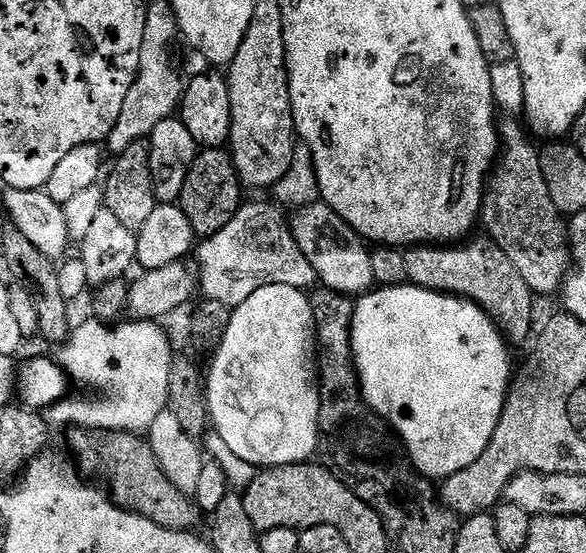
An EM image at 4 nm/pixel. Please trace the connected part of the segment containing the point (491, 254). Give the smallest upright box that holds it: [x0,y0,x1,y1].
[403,240,536,346]

